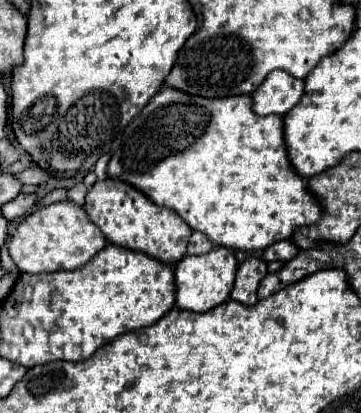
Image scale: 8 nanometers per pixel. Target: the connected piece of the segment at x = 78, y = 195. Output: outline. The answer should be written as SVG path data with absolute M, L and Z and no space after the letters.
M83 182L77 183L68 191L67 199L78 203L78 205L84 205L84 195L86 195L86 186Z

